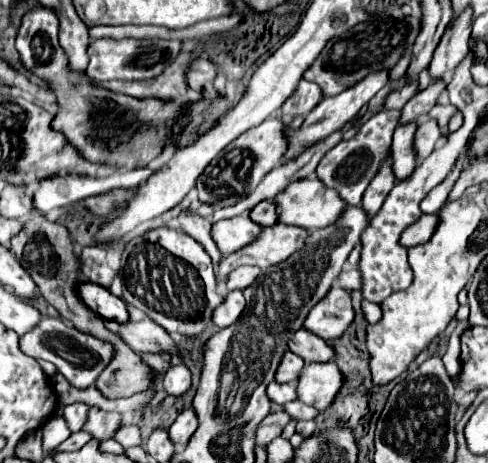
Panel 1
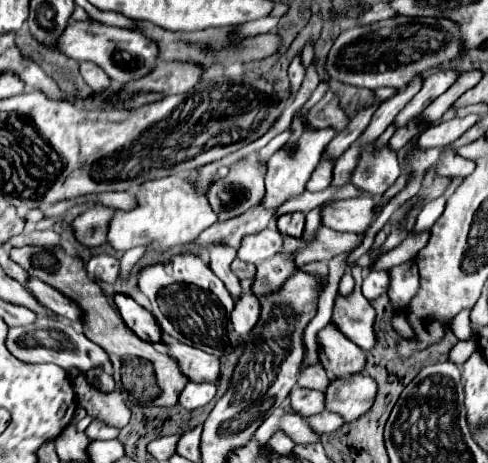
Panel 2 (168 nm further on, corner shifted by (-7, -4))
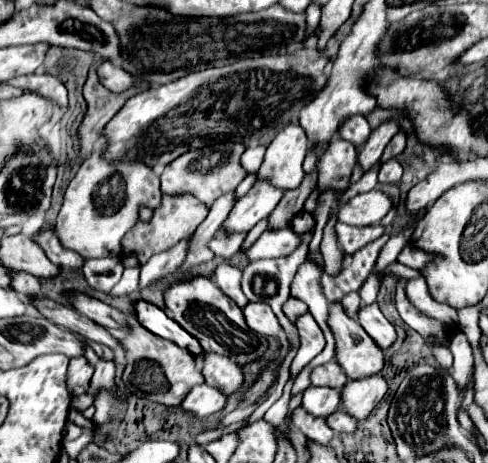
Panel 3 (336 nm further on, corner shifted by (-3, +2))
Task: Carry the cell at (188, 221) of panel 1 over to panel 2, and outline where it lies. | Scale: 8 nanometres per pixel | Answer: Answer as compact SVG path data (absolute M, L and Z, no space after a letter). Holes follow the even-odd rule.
M221 241L211 243L207 249L211 255L211 271L215 271L215 275L225 283L225 287L229 289L229 293L233 297L239 297L243 293L243 289L239 287L239 279L231 271L231 263L237 257L237 251Z

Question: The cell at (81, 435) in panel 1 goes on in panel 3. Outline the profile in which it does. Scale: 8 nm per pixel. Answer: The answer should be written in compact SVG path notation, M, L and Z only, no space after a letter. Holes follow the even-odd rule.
M83 339L83 343L85 343L85 353L83 353L83 357L95 367L89 393L95 393L95 391L101 389L101 387L113 389L113 387L115 387L115 363L97 357L97 353L89 347L89 343L87 343L85 339Z

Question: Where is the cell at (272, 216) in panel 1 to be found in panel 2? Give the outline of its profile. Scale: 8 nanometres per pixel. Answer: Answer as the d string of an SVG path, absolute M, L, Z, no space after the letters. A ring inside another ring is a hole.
M287 213L287 215L277 217L277 229L283 231L283 235L299 237L303 233L303 225L305 225L303 213Z

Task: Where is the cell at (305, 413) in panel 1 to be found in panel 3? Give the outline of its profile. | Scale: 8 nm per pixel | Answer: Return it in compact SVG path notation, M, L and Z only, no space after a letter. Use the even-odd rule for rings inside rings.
M339 409L339 413L333 413L327 419L327 425L335 431L335 433L355 433L357 431L357 421L345 413L343 409Z

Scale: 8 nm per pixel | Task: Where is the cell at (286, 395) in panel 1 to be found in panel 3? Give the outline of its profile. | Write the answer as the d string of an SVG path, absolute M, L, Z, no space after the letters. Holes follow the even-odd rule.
M309 387L303 393L303 407L317 417L329 417L341 405L341 391L331 387Z

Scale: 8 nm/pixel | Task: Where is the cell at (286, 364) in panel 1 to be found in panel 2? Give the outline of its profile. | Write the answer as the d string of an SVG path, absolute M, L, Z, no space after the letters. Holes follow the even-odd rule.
M317 363L317 365L307 365L305 369L301 369L299 373L299 387L307 387L307 389L319 389L319 391L325 391L327 383L331 379L325 375L323 367Z

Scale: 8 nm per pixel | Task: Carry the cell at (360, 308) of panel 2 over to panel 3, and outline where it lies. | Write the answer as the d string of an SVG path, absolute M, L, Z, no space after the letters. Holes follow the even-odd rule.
M377 303L369 307L361 307L357 321L367 329L367 333L373 337L373 341L379 343L381 349L389 349L395 343L397 339L395 325L381 313Z

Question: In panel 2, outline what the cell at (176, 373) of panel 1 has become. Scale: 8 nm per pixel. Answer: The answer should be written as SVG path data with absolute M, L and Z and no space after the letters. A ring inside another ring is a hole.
M189 381L179 395L179 403L185 409L197 409L197 407L207 405L213 399L215 391L217 391L217 387L213 383L193 383L193 381Z

